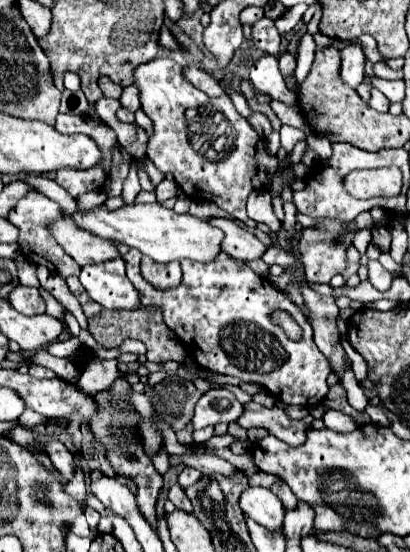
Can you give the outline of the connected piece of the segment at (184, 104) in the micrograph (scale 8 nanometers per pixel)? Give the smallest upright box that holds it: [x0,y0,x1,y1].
[135,57,307,227]

